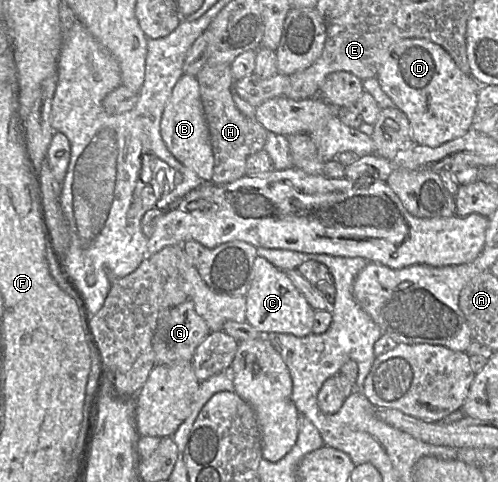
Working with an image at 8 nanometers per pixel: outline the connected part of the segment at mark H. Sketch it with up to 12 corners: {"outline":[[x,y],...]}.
{"outline":[[230,65],[196,78],[214,156],[211,182],[246,175],[268,131],[236,107]]}

